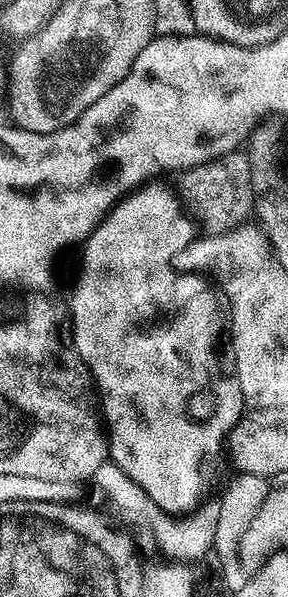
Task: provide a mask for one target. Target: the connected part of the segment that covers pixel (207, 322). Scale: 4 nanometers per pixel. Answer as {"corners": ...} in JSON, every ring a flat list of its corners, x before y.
{"corners":[[147,182,137,190,130,192,129,194,123,196,117,204,114,205,113,208,107,212,106,217,94,227,94,233,87,238,86,241,81,245,80,251,82,251,82,265,78,268,78,281,74,284,74,293,70,296,70,312,68,308,68,320,70,316,70,324,74,327,74,344,72,343,73,351,77,352,80,359,84,362,84,366,90,372,91,378,94,380,94,386,96,389,97,399,100,401,100,416,104,421,105,431,108,433,108,456,109,459,116,466,120,466,120,470,124,470,124,474,128,476,152,500,152,502,156,502,156,506,160,506,160,510,169,513,169,514,177,514,176,512,182,512,181,514,190,514,194,512,196,508,200,504,203,503,204,497,202,495,206,492,206,479,209,478,210,475,214,472,214,463,218,460,218,455,223,455,224,445,227,443,230,432,233,431,235,426,238,424,238,419,242,416,242,398,243,394,240,390,240,382,238,381,238,373,234,371,233,363,228,362,227,357,226,360,222,357,222,352,218,349,218,339,221,336,224,336,224,333,228,328,228,316,224,311,223,301,220,299,219,293,215,291,213,292,210,289,211,281,207,279,205,275,195,274,193,272,179,272,177,268,174,266,174,259,178,257,178,255,185,250,188,245,193,243,196,239,196,233,194,233,194,224,189,220,188,217,182,213,182,204,180,201,174,197,174,192,170,188,165,188,162,184,156,184,160,182]]}

